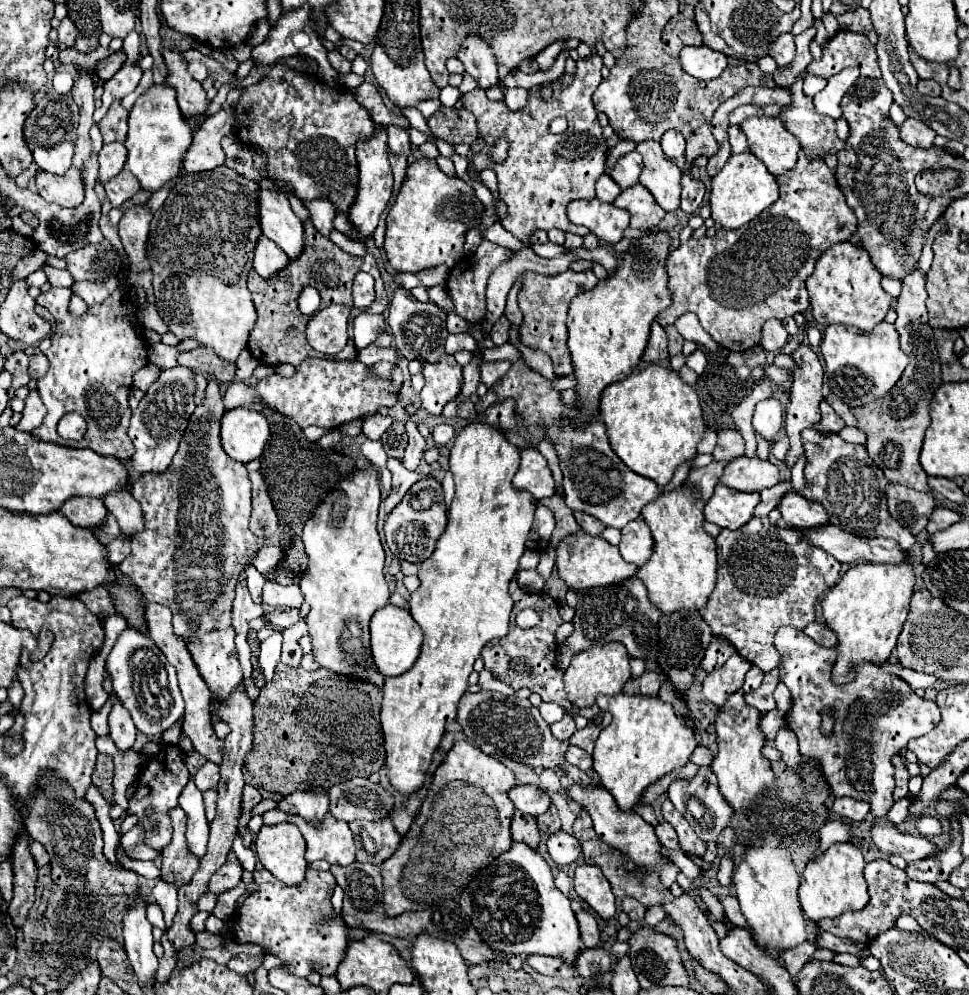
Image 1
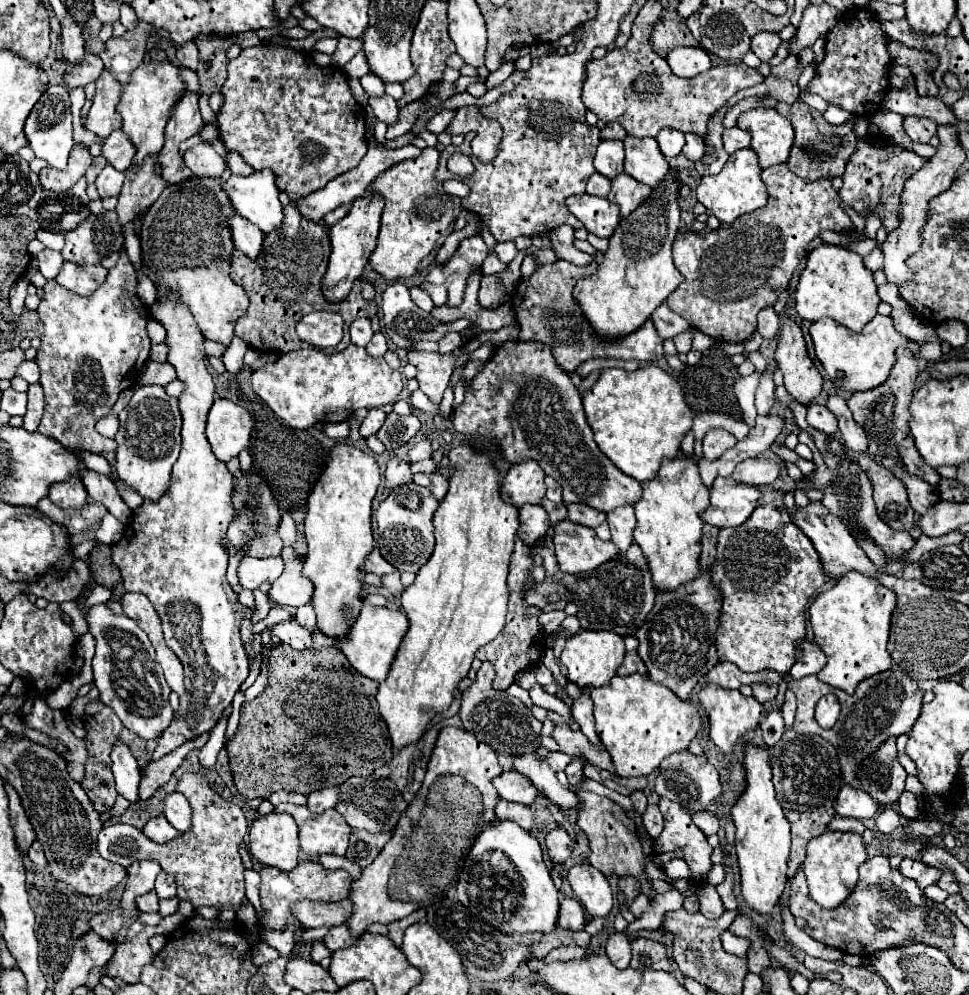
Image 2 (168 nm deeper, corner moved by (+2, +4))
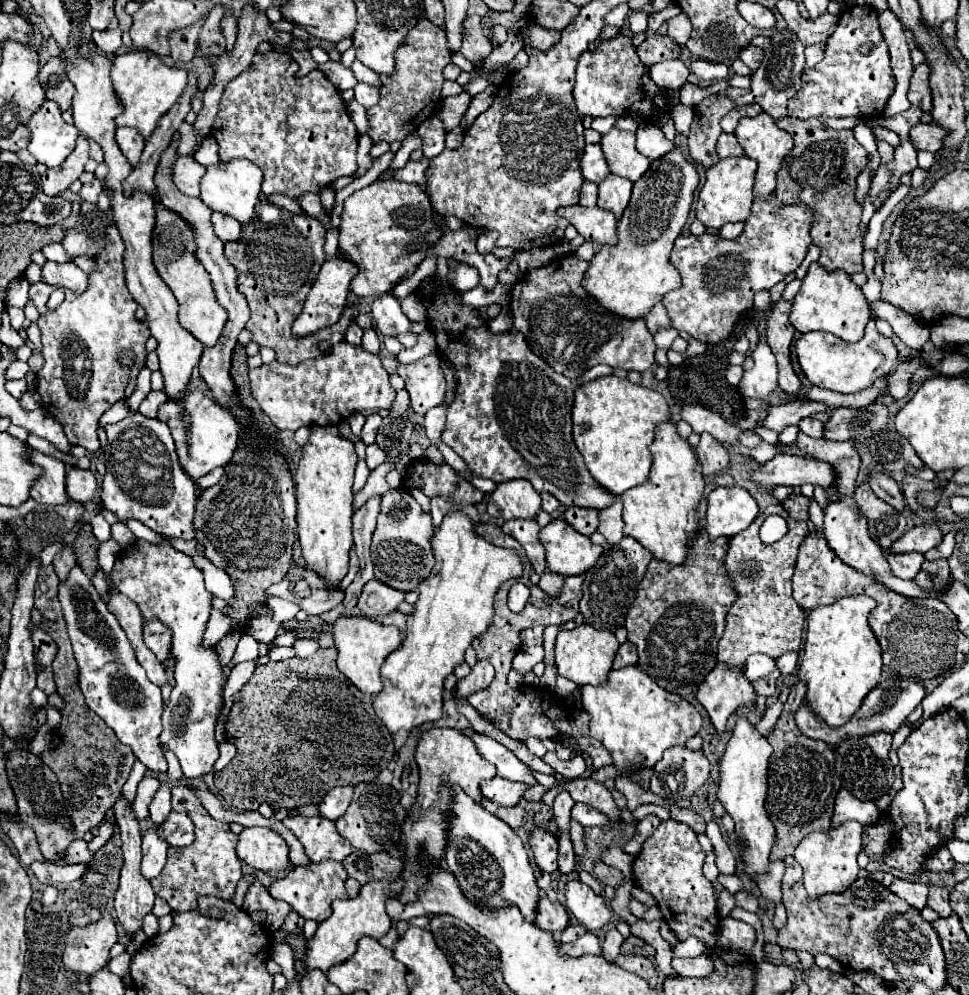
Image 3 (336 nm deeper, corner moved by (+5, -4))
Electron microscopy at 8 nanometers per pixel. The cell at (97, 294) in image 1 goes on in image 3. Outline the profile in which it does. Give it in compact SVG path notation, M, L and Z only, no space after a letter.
M46 262L42 266L42 282L50 284L50 286L82 292L82 290L86 290L88 274L82 272L74 262L66 262L66 264Z

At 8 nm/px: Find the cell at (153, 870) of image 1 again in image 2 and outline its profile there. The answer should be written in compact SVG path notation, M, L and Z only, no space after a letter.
M137 860L127 868L127 884L121 896L121 912L129 920L137 920L141 910L137 908L137 898L151 892L157 874L161 872L161 866L153 860Z

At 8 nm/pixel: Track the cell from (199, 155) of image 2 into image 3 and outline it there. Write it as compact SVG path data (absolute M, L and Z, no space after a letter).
M178 156L172 166L172 182L178 190L186 196L198 196L200 190L200 178L206 172L204 166L200 166L192 156Z

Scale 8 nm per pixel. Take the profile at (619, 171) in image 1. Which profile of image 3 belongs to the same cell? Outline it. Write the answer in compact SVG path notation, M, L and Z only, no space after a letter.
M586 144L584 156L580 160L580 172L584 180L594 184L600 184L610 174L610 168L606 166L606 160L602 158L602 148L598 144Z

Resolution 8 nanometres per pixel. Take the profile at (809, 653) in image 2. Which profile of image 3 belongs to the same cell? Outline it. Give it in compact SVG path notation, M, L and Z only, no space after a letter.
M792 684L792 692L784 704L784 710L772 730L768 734L768 742L774 752L770 756L770 774L768 774L768 796L766 796L766 812L770 822L776 828L776 842L770 852L770 860L784 860L784 856L792 854L798 842L816 830L828 830L834 810L834 798L840 790L838 776L834 770L834 752L822 740L812 740L800 732L796 726L794 714L800 708L806 694L806 686Z

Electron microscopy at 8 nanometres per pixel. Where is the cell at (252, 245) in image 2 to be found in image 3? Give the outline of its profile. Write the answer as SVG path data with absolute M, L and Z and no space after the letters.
M212 212L212 226L214 226L214 232L216 236L222 240L222 242L232 242L232 240L238 240L238 234L240 234L240 224L226 216L226 214L220 214L220 212Z

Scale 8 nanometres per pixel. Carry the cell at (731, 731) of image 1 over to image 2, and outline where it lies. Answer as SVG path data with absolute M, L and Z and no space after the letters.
M709 684L699 692L699 702L709 718L709 738L717 746L717 750L725 756L733 756L735 746L739 744L741 736L753 732L765 714L763 704L759 704L755 698L743 696L739 690L725 690L719 686L709 686Z

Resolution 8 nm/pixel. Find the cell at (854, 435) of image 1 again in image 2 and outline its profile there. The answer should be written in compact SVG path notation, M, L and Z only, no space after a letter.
M859 454L857 462L867 470L873 482L873 498L877 504L877 514L893 530L911 530L915 524L915 514L907 498L905 484L893 474L893 470L877 464L873 458Z

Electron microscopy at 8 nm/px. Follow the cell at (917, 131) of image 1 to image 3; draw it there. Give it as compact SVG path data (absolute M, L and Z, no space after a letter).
M916 124L910 130L910 138L916 150L928 150L928 152L938 152L942 150L942 142L946 138L946 128L936 126L936 124Z

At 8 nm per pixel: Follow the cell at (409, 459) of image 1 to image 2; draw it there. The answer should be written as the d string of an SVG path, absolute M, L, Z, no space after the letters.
M391 458L385 470L385 488L395 488L399 484L411 482L411 466L401 458Z

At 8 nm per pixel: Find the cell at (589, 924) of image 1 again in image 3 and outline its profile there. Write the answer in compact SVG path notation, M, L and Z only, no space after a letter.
M546 894L538 898L536 920L534 924L542 930L550 930L552 934L560 934L568 926L568 912L558 902L550 902Z

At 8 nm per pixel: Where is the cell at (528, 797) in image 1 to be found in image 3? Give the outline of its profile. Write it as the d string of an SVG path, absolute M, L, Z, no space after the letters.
M498 776L480 782L480 792L500 806L516 806L522 800L526 788L528 786L524 782L512 782Z

